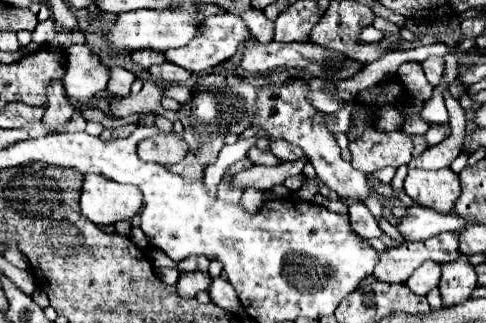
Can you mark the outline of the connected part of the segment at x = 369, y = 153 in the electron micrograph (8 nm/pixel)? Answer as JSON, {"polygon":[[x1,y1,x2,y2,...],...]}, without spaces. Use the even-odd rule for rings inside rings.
{"polygon":[[365,128,361,138,357,138,355,142,349,142,349,150,351,150,351,156,353,156,351,164,353,164,353,168,357,168,365,174,381,170,385,166,399,168,401,164,409,164,415,156,423,154,425,148,427,148,427,144,425,144,423,136,409,136,401,130,397,130,397,132,379,132,375,128]]}

